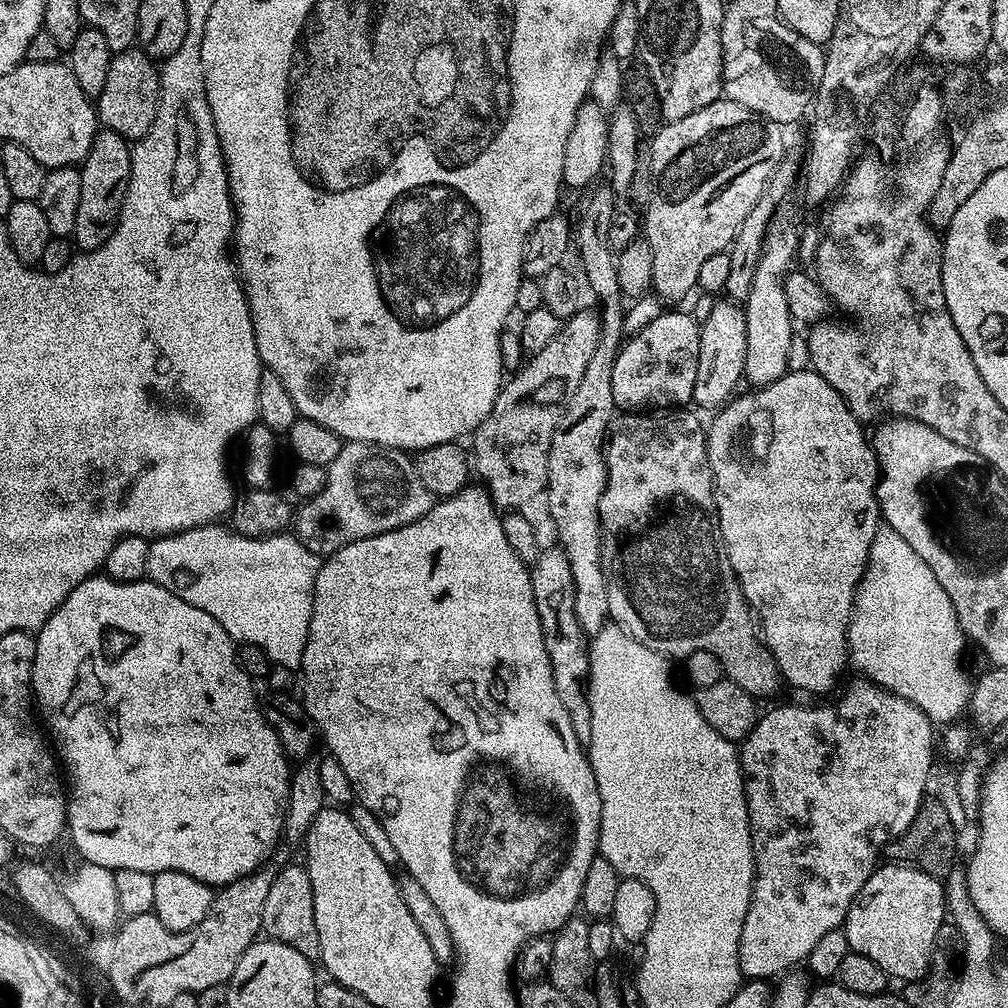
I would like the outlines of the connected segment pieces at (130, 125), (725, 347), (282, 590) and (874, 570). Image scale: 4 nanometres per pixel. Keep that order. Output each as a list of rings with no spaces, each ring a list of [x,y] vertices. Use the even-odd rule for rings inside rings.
[[[139,47],[115,53],[106,75],[106,84],[100,96],[95,97],[94,107],[99,123],[109,132],[116,132],[122,139],[135,142],[150,130],[156,117],[160,74],[157,65]]]
[[[727,298],[721,300],[708,312],[700,324],[698,342],[698,378],[694,378],[694,394],[691,403],[697,409],[719,409],[733,399],[735,390],[744,380],[746,366],[746,314],[739,303]]]
[[[220,522],[204,524],[201,528],[191,528],[185,532],[174,532],[170,536],[155,537],[148,546],[147,579],[153,580],[156,584],[161,584],[163,588],[174,594],[178,594],[178,598],[182,598],[182,602],[190,602],[190,606],[198,606],[198,610],[206,610],[206,614],[210,614],[210,618],[214,618],[218,622],[218,626],[222,626],[222,630],[226,630],[226,634],[231,636],[233,641],[239,642],[241,645],[253,644],[264,649],[265,656],[272,664],[281,664],[293,670],[299,669],[304,647],[308,641],[310,618],[312,617],[312,591],[322,563],[321,557],[310,551],[303,540],[292,534],[273,534],[266,537],[243,536],[242,533],[233,530],[231,527],[228,527],[228,529],[223,528],[224,526]]]
[[[881,523],[876,528],[875,541],[871,544],[871,554],[868,566],[864,570],[864,577],[860,580],[859,587],[856,588],[856,602],[852,609],[852,622],[848,626],[848,655],[851,667],[856,667],[860,671],[857,673],[877,684],[879,688],[883,688],[884,691],[906,698],[906,702],[918,706],[918,710],[922,710],[933,725],[948,726],[959,721],[956,719],[960,715],[965,715],[968,699],[972,697],[970,676],[968,680],[967,674],[964,673],[964,644],[966,645],[966,637],[964,631],[960,628],[954,606],[950,602],[946,590],[942,590],[942,582],[938,582],[938,578],[934,578],[934,570],[930,570],[930,566],[926,566],[926,562],[922,562],[922,558],[918,558],[918,554],[914,554],[913,547],[910,546],[910,542],[906,542],[906,538],[902,538],[902,534],[898,534],[889,524]]]

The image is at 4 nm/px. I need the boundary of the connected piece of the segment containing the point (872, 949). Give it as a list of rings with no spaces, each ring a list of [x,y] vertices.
[[[888,862],[888,865],[877,867],[872,877],[864,883],[859,894],[852,899],[850,910],[846,914],[842,931],[848,939],[849,949],[858,954],[866,954],[889,977],[900,979],[900,982],[919,980],[932,962],[932,953],[937,947],[936,935],[940,927],[946,924],[946,888],[937,877],[913,868],[910,864]]]

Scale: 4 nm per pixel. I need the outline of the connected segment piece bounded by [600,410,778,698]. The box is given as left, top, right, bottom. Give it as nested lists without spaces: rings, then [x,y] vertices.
[[[676,410],[671,414],[624,414],[611,425],[610,435],[606,440],[606,459],[608,461],[608,485],[600,499],[600,526],[602,529],[602,566],[606,574],[608,587],[608,614],[611,623],[620,625],[624,631],[632,635],[635,640],[642,642],[650,650],[662,652],[669,658],[683,658],[694,654],[698,650],[706,650],[722,662],[727,679],[742,686],[751,696],[763,698],[772,692],[772,675],[777,675],[776,659],[764,644],[758,631],[754,613],[748,606],[748,599],[742,594],[740,582],[730,566],[728,553],[720,538],[720,515],[716,509],[716,482],[712,479],[712,468],[708,465],[708,442],[705,425],[700,425],[697,413]]]

